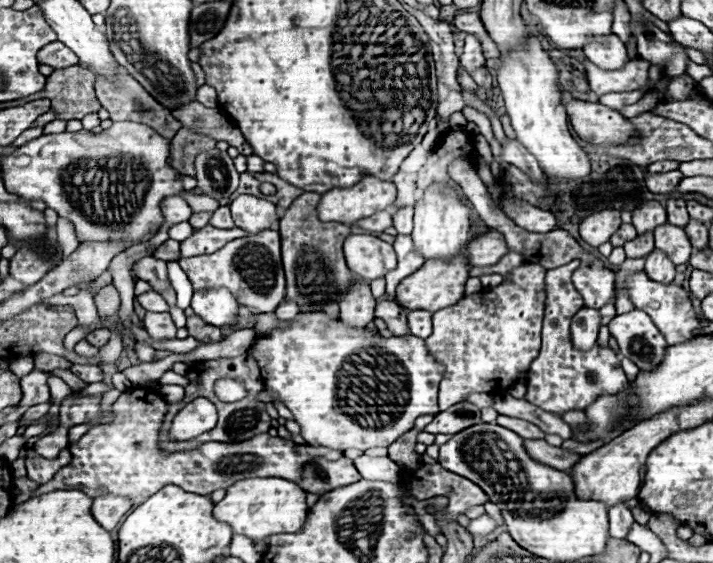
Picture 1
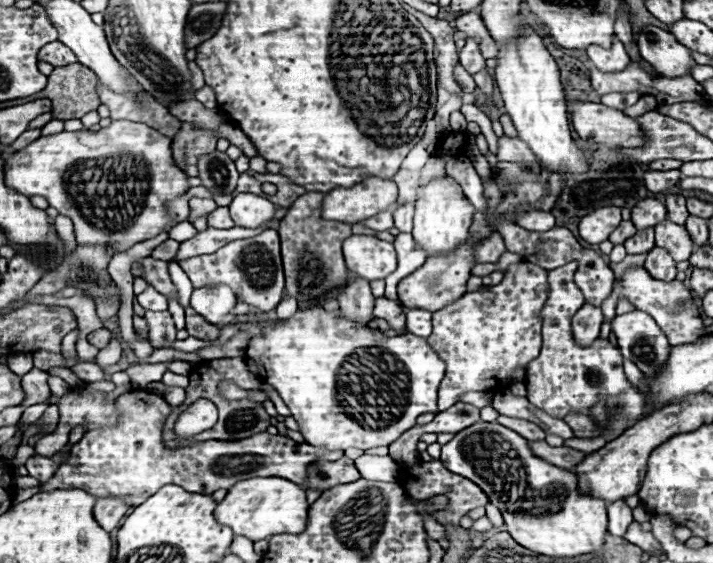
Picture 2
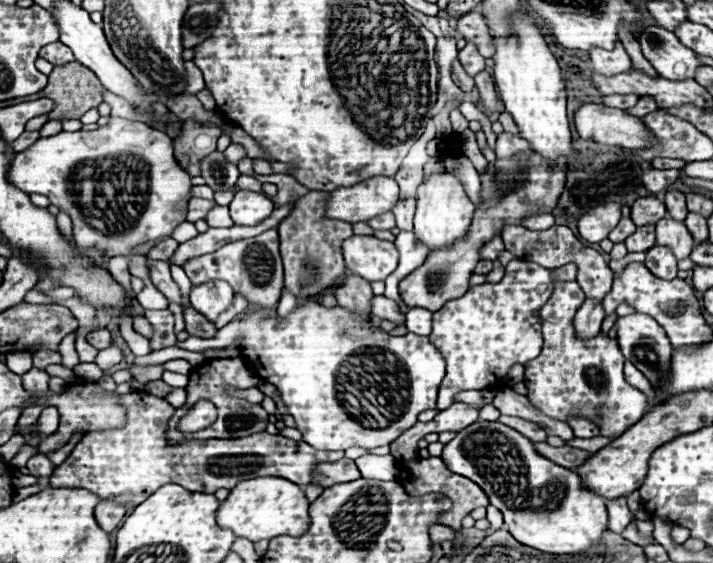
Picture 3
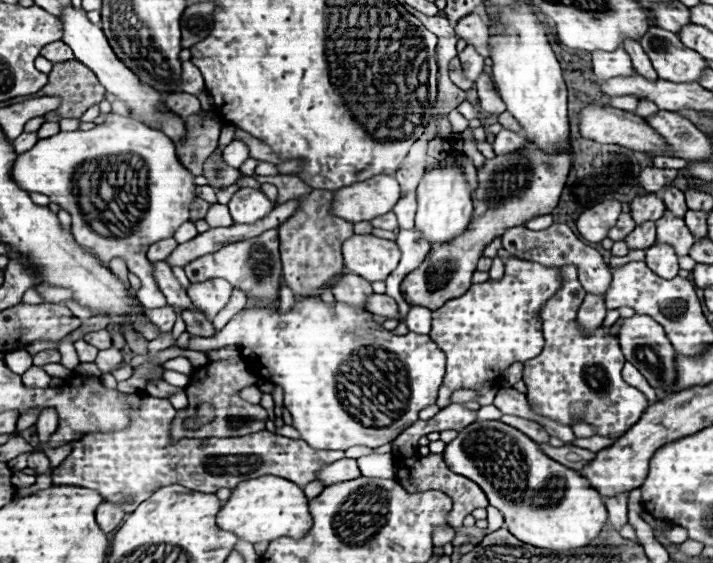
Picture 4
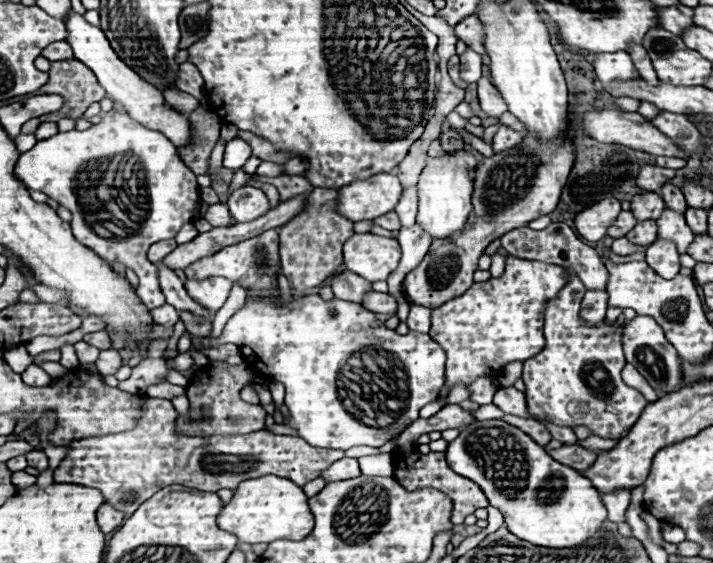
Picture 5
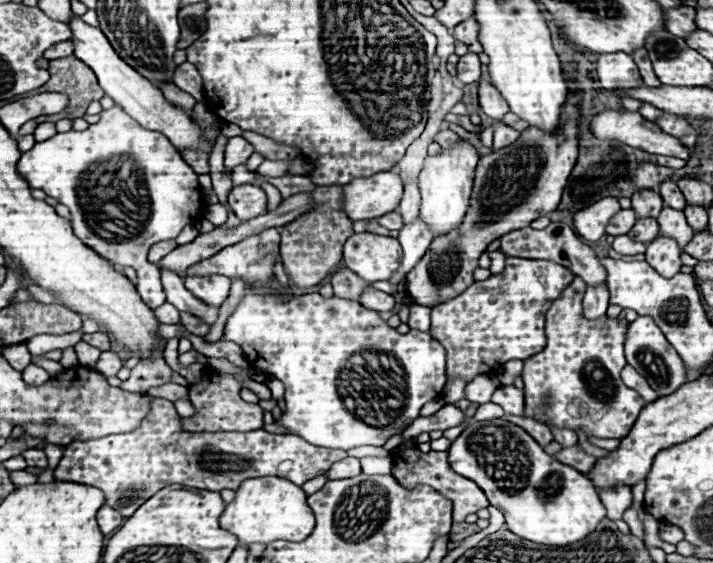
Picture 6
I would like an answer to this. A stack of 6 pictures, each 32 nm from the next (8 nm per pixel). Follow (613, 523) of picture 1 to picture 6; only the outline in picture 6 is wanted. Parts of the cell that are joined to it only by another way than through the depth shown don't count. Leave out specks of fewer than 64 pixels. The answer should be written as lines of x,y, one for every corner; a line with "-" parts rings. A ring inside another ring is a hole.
616,486
612,490
598,490
598,494
608,510
610,520
622,520
624,510
628,510
632,504
632,492
626,486

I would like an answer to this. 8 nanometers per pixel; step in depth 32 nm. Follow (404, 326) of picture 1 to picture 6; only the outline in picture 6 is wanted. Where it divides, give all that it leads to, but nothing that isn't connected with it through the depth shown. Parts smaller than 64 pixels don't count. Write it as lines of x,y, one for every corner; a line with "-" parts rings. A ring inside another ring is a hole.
368,286
362,296
360,296
360,304
368,310
376,310
376,312
390,312
394,310
396,302
394,302
394,296
390,294
384,294
384,292
378,292
374,290
372,286

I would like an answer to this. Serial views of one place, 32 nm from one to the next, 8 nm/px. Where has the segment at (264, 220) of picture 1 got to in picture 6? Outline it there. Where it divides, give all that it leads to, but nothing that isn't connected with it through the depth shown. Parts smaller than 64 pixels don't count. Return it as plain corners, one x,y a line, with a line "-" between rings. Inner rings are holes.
242,184
238,188
232,188
228,194
228,206
240,222
252,220
268,212
268,200
264,190
252,184

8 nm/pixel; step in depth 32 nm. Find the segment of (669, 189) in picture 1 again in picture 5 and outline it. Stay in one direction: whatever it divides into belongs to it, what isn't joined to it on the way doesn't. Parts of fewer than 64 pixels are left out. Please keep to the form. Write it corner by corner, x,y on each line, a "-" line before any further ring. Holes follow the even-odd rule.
644,166
640,172
638,172
638,178
636,178
636,184
646,190
646,192
658,192
666,182
670,182
672,178
676,176
674,170
670,168
658,168
658,166

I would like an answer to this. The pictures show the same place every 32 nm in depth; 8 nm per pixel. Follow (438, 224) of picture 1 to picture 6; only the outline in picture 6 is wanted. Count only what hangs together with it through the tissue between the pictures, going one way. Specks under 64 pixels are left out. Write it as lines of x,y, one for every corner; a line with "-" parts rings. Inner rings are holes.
460,140
450,150
442,150
442,154
426,158
424,168
420,172
420,182
418,182
420,196
422,196
418,216
430,228
434,236
448,234
464,222
464,216
468,212
468,200
472,194
472,178
474,178
474,168
478,164
478,158
480,158
478,150
464,140

